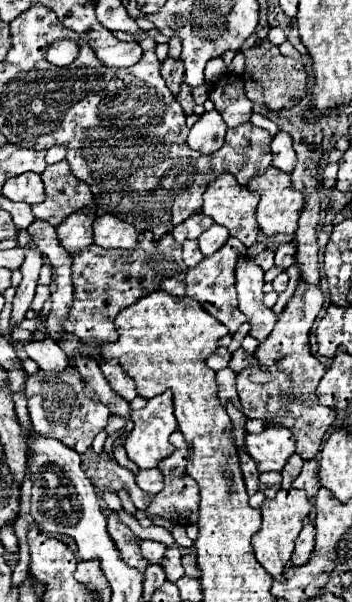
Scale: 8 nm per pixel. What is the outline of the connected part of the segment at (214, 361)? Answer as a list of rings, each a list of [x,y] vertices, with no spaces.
[[[218,347],[216,353],[212,357],[208,357],[208,367],[214,369],[214,371],[220,371],[224,367],[228,367],[228,361],[230,361],[230,353],[226,351],[226,347]]]

